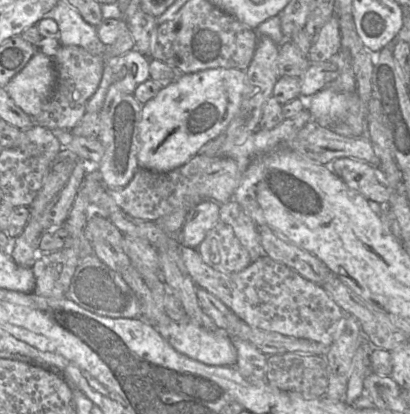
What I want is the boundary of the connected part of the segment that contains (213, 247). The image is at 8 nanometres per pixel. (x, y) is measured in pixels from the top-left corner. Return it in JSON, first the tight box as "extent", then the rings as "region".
{"extent":[196,222,251,273],"region":[[[224,222],[210,229],[196,249],[206,264],[222,273],[237,273],[251,264],[247,249]]]}

